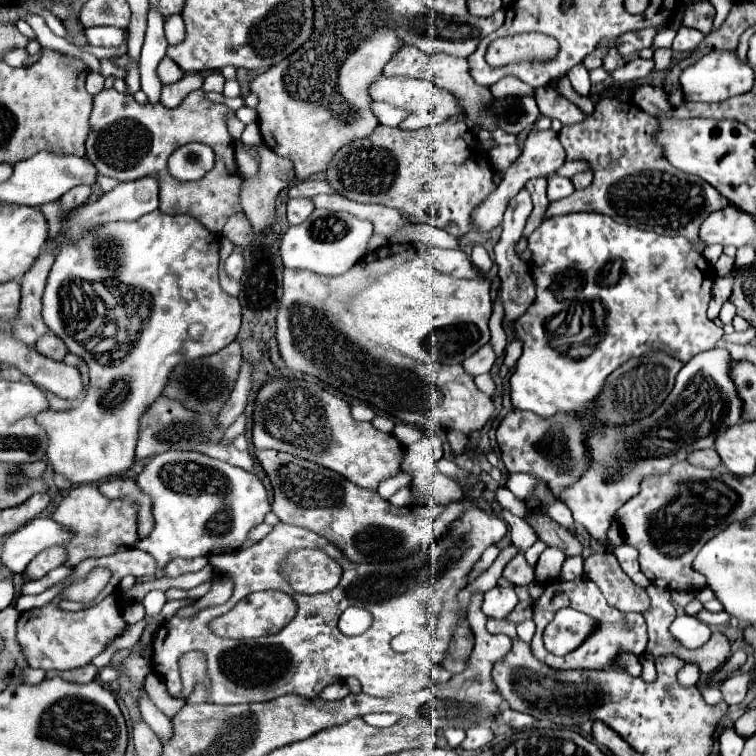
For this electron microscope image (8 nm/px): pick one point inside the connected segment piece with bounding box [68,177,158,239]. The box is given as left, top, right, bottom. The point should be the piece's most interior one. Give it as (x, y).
(129, 201)

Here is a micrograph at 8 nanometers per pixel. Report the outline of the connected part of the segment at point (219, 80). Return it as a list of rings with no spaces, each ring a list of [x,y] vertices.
[[[214,71],[214,73],[210,73],[205,79],[202,85],[202,90],[205,93],[216,92],[220,93],[224,89],[224,77],[222,77],[222,73],[220,71]]]

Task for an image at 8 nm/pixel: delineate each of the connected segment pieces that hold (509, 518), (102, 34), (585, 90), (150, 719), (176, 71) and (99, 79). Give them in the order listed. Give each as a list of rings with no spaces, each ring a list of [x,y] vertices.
[[[498,511],[498,515],[502,515],[506,519],[506,523],[510,525],[510,541],[524,553],[534,541],[538,541],[536,531],[522,519],[514,517],[510,511]]]
[[[90,27],[86,39],[90,45],[114,47],[114,45],[120,45],[124,41],[124,33],[126,31],[116,29],[116,27]]]
[[[580,63],[576,67],[570,69],[568,73],[570,81],[572,81],[572,87],[576,89],[578,95],[584,95],[584,97],[590,97],[590,75],[588,75],[588,69]]]
[[[142,691],[142,697],[140,697],[138,705],[140,705],[140,711],[142,711],[142,719],[158,735],[158,739],[162,743],[166,743],[172,737],[172,721],[156,709],[156,705],[150,701],[150,697],[144,691]]]
[[[167,56],[159,63],[157,73],[164,85],[175,83],[184,76],[182,69]]]
[[[90,73],[88,79],[86,79],[86,91],[92,93],[92,95],[96,95],[102,89],[104,89],[104,77],[100,73]]]

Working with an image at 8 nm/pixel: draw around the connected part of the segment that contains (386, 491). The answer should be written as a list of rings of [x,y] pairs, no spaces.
[[[396,473],[396,475],[392,475],[392,477],[384,479],[384,481],[380,481],[380,485],[378,485],[378,493],[380,493],[382,499],[390,499],[400,487],[408,485],[410,481],[412,481],[412,477],[410,477],[408,473]]]

